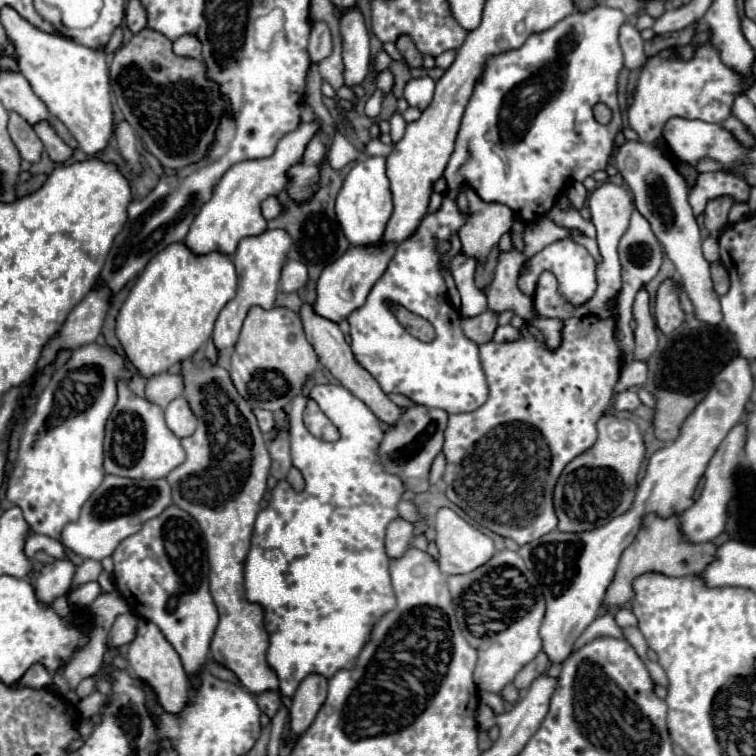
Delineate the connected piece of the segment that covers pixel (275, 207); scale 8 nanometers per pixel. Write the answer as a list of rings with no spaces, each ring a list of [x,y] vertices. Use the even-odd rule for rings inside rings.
[[[267,197],[263,203],[261,203],[261,215],[269,221],[269,219],[275,219],[277,215],[281,213],[281,205],[277,201],[277,197]]]

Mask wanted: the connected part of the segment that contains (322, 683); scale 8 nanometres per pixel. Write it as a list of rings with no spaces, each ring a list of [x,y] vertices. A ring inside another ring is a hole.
[[[309,675],[305,677],[305,681],[299,685],[295,697],[293,697],[293,705],[289,709],[289,739],[293,735],[303,735],[313,719],[317,717],[317,711],[321,709],[321,705],[325,703],[327,697],[327,679],[325,677],[317,677],[317,675]]]

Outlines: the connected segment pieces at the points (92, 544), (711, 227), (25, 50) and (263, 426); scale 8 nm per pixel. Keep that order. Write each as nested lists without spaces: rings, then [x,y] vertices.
[[[107,475],[103,483],[95,489],[93,497],[89,497],[89,501],[83,505],[79,521],[69,523],[63,529],[61,543],[83,559],[101,561],[109,557],[125,537],[137,533],[145,521],[161,515],[171,503],[173,499],[167,479],[149,481],[149,479],[127,479],[127,477]]]
[[[719,197],[719,199],[709,201],[709,205],[705,209],[705,227],[711,237],[717,239],[725,231],[727,213],[729,213],[731,205],[733,205],[733,201],[729,197]]]
[[[13,9],[1,11],[1,23],[17,51],[17,63],[23,77],[47,109],[71,131],[79,149],[87,157],[97,157],[107,149],[115,133],[115,117],[109,93],[109,69],[103,51],[93,51],[75,41],[43,33],[19,17]]]
[[[253,409],[253,413],[255,413],[255,417],[257,417],[257,423],[259,423],[261,433],[263,433],[263,435],[269,433],[269,431],[273,429],[273,425],[275,425],[273,413],[269,413],[269,411],[265,411],[265,409]]]

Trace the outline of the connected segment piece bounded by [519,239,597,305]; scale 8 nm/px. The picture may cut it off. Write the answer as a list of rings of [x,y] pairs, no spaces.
[[[563,239],[563,241],[555,241],[551,245],[547,245],[543,251],[539,251],[535,257],[529,259],[529,269],[527,275],[519,277],[519,289],[528,295],[532,296],[535,291],[535,283],[537,277],[541,275],[541,271],[551,271],[555,273],[557,281],[559,281],[559,291],[561,295],[569,301],[569,303],[581,303],[587,301],[593,295],[593,289],[597,287],[595,283],[595,259],[589,255],[587,249],[583,249],[581,245],[573,243],[571,239]]]

